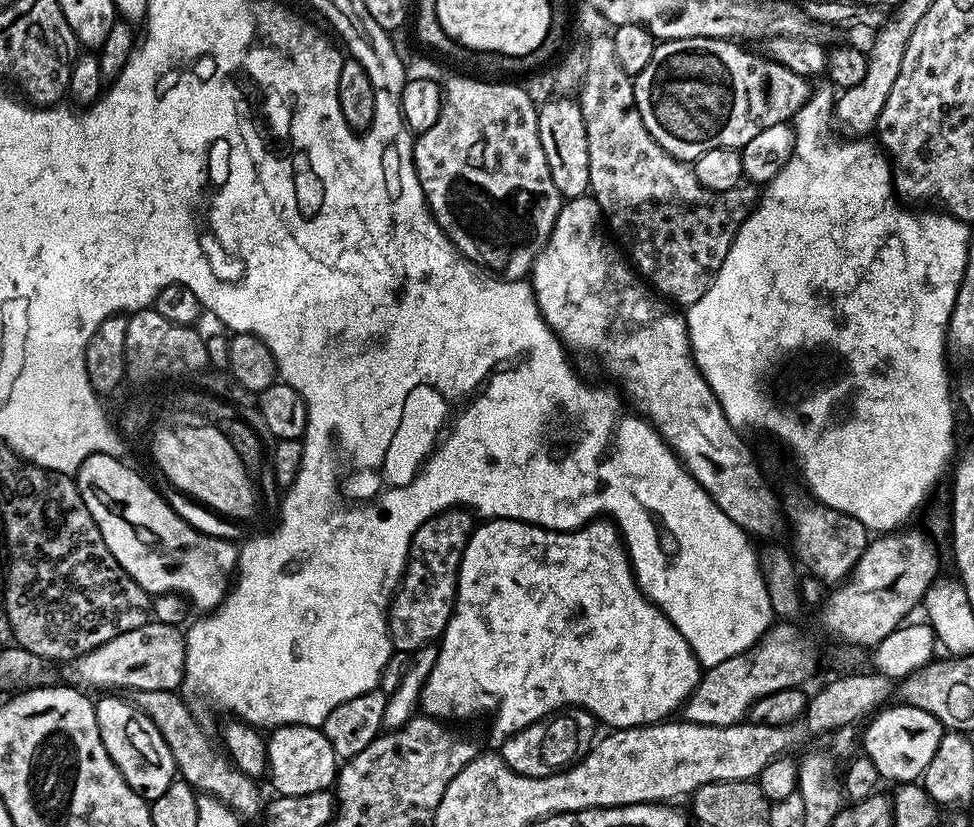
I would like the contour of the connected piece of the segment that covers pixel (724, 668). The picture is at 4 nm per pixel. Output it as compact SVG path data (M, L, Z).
M792 622L773 623L772 627L745 652L734 654L732 658L726 658L726 662L718 662L713 668L707 669L701 675L696 688L682 705L683 719L689 720L691 724L705 724L706 726L739 724L751 713L752 706L756 701L766 698L778 690L803 685L803 680L811 674L816 660L808 653L808 644L804 641L803 634L795 628L796 626Z

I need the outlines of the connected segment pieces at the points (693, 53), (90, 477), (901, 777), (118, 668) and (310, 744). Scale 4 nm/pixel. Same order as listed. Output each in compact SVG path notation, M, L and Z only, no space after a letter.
M690 37L657 43L654 55L650 57L650 63L646 65L646 70L642 70L634 77L634 98L638 114L642 114L642 122L646 122L646 130L650 130L650 138L654 138L654 142L658 142L662 150L666 150L674 158L685 162L695 162L702 154L706 154L706 150L715 148L742 150L746 142L750 142L750 138L756 137L760 131L766 130L766 126L789 123L795 117L796 111L806 103L810 95L810 87L808 88L809 81L805 77L794 74L794 70L778 63L777 60L770 59L766 54L761 54L759 51L758 53L747 52L743 46L745 46L743 43L735 39L719 40L716 37Z
M94 452L87 456L74 473L76 488L86 502L86 510L94 518L110 554L149 594L175 592L184 597L193 609L215 610L227 596L230 581L236 571L237 545L223 540L220 536L211 536L200 528L195 528L188 520L183 520L134 469L128 462L114 458L110 454Z
M903 702L897 703L897 705L897 708L888 708L885 712L877 711L871 717L873 720L869 722L868 729L864 732L864 748L862 748L862 752L863 755L870 758L870 762L874 762L878 774L885 781L916 782L923 777L926 766L930 766L930 758L934 758L934 754L938 750L942 725L934 718L934 714L926 714L926 710L918 710L912 704Z
M155 622L120 632L114 638L102 642L89 652L83 652L71 661L72 676L77 680L73 681L85 689L94 686L104 688L100 690L179 689L184 682L184 637L185 633L177 625Z
M282 724L271 729L268 741L267 779L272 779L275 790L282 796L314 794L331 789L336 782L338 758L334 746L320 728L305 724Z

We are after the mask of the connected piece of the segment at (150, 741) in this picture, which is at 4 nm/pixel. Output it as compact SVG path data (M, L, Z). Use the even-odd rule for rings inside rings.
M120 694L101 696L104 697L101 700L97 699L95 706L98 718L98 734L102 738L102 746L106 746L106 754L110 754L114 766L118 766L118 770L130 786L130 790L134 790L144 800L151 802L166 790L166 786L170 786L172 780L177 779L176 763L170 754L170 746L166 746L162 734L158 734L158 726L154 726L154 722L150 722L150 718L146 718L146 714L142 714L142 710L138 710L131 699L123 700L120 697L123 695Z

